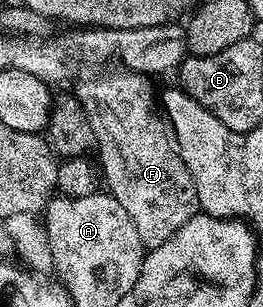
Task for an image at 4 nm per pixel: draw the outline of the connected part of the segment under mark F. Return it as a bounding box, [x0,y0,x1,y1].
[76,71,200,249]

